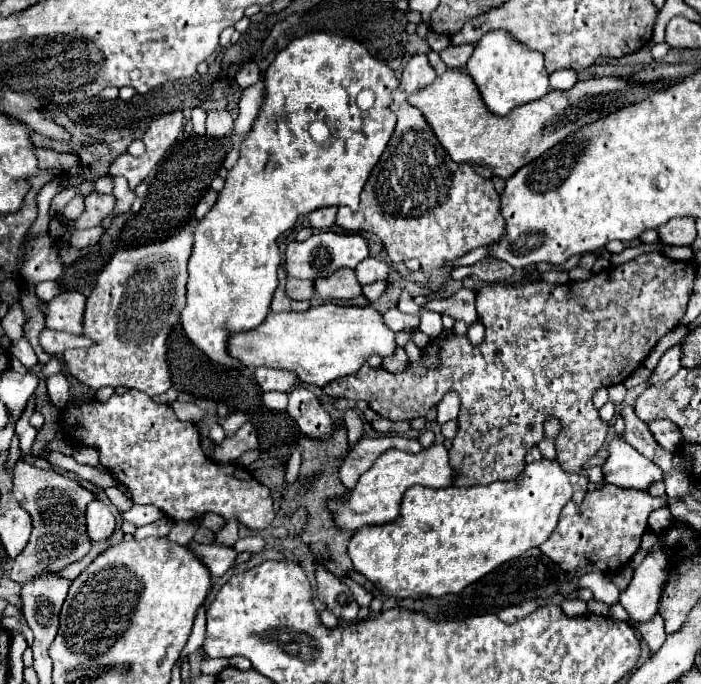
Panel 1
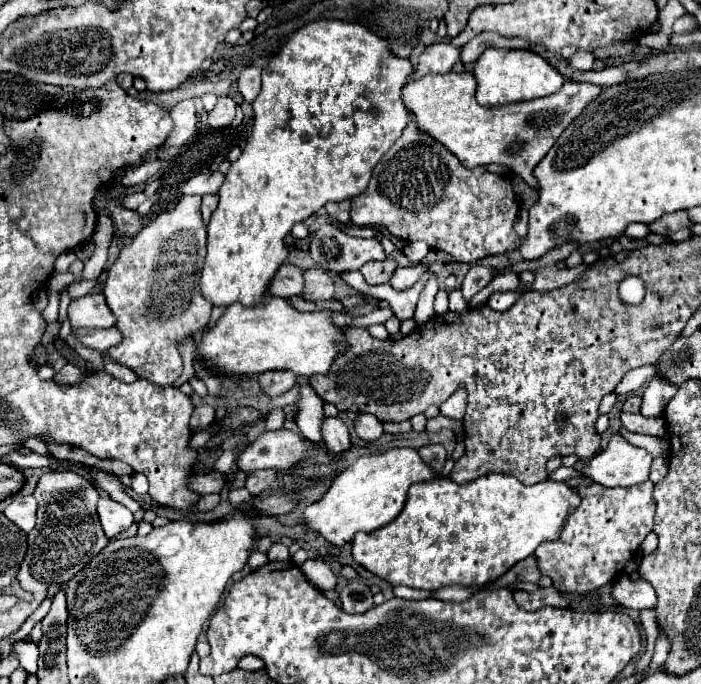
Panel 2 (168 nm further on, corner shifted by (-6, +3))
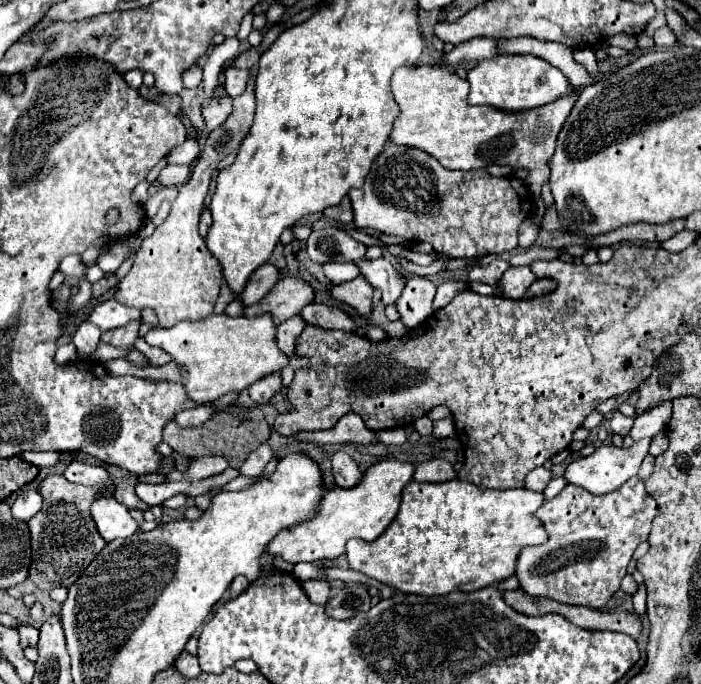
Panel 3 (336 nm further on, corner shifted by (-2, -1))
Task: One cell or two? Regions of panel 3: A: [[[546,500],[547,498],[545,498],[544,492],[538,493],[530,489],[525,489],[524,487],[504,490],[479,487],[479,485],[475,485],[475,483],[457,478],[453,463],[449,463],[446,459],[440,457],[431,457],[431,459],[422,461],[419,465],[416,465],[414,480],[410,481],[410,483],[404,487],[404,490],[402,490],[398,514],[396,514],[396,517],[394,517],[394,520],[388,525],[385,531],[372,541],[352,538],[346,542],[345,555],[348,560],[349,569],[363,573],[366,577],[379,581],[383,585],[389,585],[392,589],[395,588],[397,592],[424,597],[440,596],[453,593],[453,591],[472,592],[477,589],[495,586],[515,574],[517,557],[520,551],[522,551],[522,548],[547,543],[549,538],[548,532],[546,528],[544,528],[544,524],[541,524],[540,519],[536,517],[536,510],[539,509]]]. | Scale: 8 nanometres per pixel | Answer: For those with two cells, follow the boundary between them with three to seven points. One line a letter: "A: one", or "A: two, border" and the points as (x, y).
A: two, border (456, 478), (441, 482), (414, 480)

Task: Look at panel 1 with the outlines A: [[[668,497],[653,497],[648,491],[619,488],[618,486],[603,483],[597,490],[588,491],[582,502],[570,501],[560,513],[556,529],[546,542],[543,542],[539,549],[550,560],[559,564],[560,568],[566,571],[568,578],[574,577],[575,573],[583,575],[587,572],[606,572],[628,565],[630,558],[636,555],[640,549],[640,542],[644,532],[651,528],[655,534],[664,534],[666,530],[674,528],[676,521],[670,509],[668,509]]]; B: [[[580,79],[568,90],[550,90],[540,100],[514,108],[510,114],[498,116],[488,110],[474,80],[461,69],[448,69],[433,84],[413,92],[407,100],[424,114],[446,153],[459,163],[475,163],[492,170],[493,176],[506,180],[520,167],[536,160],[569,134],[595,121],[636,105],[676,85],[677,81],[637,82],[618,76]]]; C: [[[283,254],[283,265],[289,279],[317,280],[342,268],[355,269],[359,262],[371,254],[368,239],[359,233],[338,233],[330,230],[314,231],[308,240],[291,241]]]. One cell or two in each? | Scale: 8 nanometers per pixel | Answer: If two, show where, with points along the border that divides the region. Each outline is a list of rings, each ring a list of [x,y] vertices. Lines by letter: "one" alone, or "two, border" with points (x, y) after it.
A: two, border (667, 507), (655, 509), (647, 517), (646, 520), (649, 527)
B: one
C: one

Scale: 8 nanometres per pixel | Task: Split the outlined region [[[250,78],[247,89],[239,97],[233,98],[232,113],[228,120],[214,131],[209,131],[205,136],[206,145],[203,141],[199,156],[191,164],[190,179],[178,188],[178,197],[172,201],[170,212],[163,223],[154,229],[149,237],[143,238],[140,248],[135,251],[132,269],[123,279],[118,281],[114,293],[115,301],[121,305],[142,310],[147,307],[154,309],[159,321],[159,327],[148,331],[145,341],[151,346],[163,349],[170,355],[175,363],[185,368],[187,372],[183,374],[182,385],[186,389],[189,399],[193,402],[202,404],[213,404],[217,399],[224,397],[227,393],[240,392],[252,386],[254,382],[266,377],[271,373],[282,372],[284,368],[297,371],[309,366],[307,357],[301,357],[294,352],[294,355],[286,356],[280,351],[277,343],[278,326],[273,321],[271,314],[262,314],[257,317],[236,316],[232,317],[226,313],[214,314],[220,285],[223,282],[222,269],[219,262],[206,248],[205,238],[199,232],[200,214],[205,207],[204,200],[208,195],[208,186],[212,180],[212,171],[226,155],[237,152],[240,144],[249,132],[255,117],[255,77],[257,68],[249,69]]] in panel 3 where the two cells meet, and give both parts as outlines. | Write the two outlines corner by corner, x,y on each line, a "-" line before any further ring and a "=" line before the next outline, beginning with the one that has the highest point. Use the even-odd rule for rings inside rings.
257,68
249,69
250,78
247,89
239,97
233,98
232,113
228,120
214,131
209,131
205,136
206,145
203,141
199,156
191,164
190,179
178,188
178,197
172,201
170,212
163,223
160,223
154,229
149,237
143,238
140,248
135,251
134,263
132,269
123,279
118,281
114,293
115,301
119,301
121,305
133,307
142,310
147,307
154,309
159,321
159,328
170,328
181,321
201,321
212,314
214,305
216,305
218,294
220,293
220,285
223,282
222,269
219,262
210,251
206,248
205,238
202,238
199,232
200,214
205,207
204,200
208,195
208,186
212,180
212,171
214,171
218,163
226,157
226,155
237,152
240,144
249,132
255,117
255,77
=
214,312
201,321
181,321
170,328
154,328
145,335
151,346
163,349
175,363
185,368
182,385
189,399
202,404
213,404
227,393
240,392
254,382
284,368
297,371
309,366
307,357
286,356
277,343
278,326
271,314
257,317
236,316

